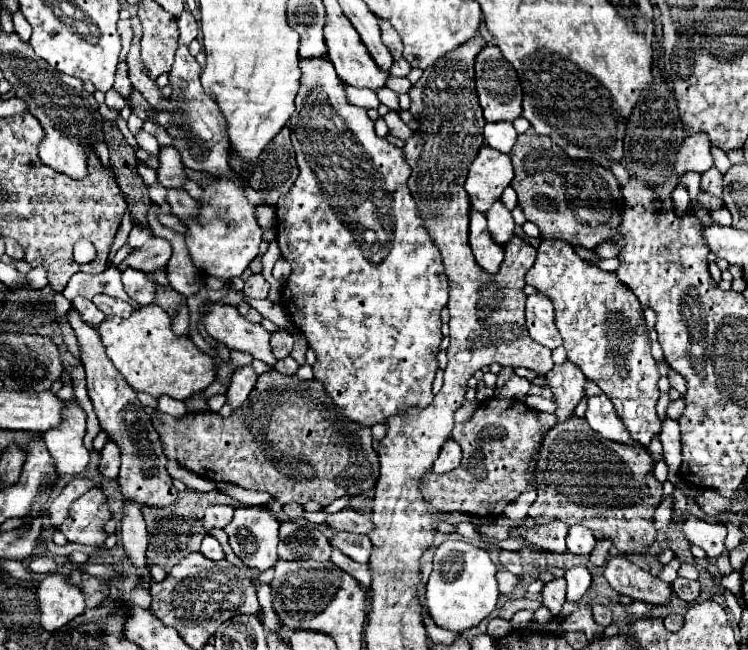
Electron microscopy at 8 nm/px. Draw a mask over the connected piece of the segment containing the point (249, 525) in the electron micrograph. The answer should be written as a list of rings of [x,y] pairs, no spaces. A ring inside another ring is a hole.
[[[236,507],[234,519],[224,527],[234,553],[250,567],[260,571],[270,569],[278,561],[278,519],[266,507]]]

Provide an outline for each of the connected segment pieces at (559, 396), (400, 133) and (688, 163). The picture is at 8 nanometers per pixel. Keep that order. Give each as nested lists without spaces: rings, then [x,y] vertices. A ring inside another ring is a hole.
[[[572,361],[554,365],[552,371],[546,373],[546,385],[552,389],[558,403],[558,421],[564,421],[574,413],[578,401],[584,397],[586,381],[586,375],[580,373],[578,365],[574,365]]]
[[[388,111],[388,113],[384,115],[384,121],[386,121],[386,125],[388,125],[388,131],[390,131],[394,137],[402,139],[402,141],[408,141],[408,139],[414,135],[414,131],[404,125],[404,121],[398,117],[396,111]]]
[[[692,133],[680,145],[680,153],[678,153],[674,177],[670,177],[670,185],[658,187],[654,193],[660,199],[662,197],[666,199],[672,193],[674,185],[678,183],[678,175],[682,175],[686,171],[706,173],[712,165],[714,165],[714,161],[712,161],[712,155],[710,155],[710,137],[706,133]]]

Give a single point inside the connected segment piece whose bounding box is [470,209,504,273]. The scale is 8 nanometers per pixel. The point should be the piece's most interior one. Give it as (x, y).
(488, 253)

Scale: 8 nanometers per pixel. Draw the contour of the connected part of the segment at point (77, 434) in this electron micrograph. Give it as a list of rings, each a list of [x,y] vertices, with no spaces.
[[[70,405],[66,409],[66,425],[54,429],[54,433],[44,433],[46,447],[58,465],[58,475],[78,475],[88,465],[88,449],[82,439],[86,435],[86,413],[80,405]]]

